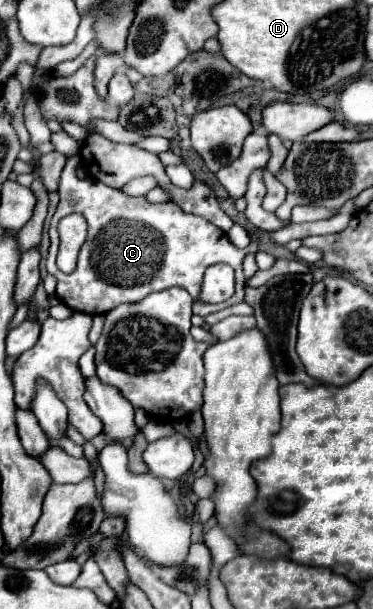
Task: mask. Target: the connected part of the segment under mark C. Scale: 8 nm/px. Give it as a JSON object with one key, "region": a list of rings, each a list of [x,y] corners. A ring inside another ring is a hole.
{"region":[[[78,156],[66,160],[60,176],[58,194],[60,204],[50,224],[50,254],[46,268],[56,276],[56,296],[74,312],[86,314],[106,314],[124,302],[140,302],[152,292],[160,292],[172,286],[180,286],[194,298],[194,314],[208,316],[212,312],[224,310],[228,306],[244,302],[244,274],[242,262],[248,254],[258,252],[258,242],[252,240],[246,248],[236,248],[222,230],[210,224],[206,218],[196,214],[186,214],[174,202],[152,204],[144,196],[126,196],[116,188],[110,188],[94,178],[80,180],[76,176]],[[68,214],[82,214],[88,222],[88,238],[80,248],[78,266],[72,274],[58,272],[58,222]],[[216,262],[226,262],[236,272],[236,292],[230,300],[222,304],[206,304],[200,300],[202,278],[208,266]]]}

